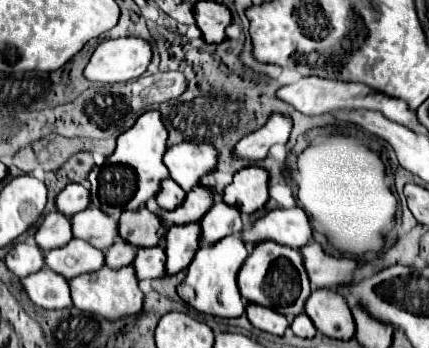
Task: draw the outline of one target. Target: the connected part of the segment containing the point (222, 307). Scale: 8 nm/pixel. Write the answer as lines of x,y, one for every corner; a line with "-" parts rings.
237,235
221,239
219,243
213,243
213,245
199,247
195,259
187,267
189,269
187,277
177,287
177,293
185,303
195,307
197,311
203,311
215,317
241,317
245,313
245,301
239,295
237,271
241,269
247,255
249,255
247,245

